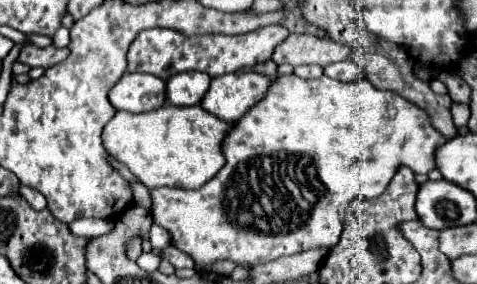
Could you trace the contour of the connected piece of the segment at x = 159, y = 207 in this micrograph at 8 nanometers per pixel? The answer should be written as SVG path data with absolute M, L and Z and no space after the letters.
M290 74L290 76L278 78L272 84L266 98L262 102L258 102L254 106L254 110L250 110L242 118L242 122L238 120L238 124L234 124L230 134L224 138L226 164L212 180L208 180L198 190L154 188L150 192L152 194L152 210L150 212L152 212L154 222L170 232L170 236L174 240L174 246L194 258L196 268L202 268L202 266L218 262L218 260L232 260L236 264L256 266L256 264L276 260L280 256L290 256L290 254L312 250L312 248L332 248L332 246L338 244L338 238L340 238L340 232L342 232L342 214L352 200L356 200L356 198L370 200L370 198L380 196L386 190L390 178L394 178L394 174L400 166L408 166L414 174L428 174L430 170L436 168L434 155L445 142L446 139L432 126L424 110L402 98L396 92L374 88L368 78L358 78L356 82L338 82L338 80L332 80L328 76L316 78L316 80L302 80L294 74Z

